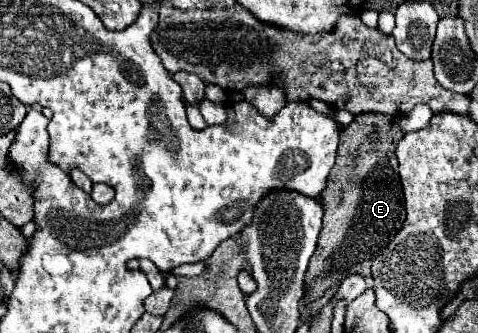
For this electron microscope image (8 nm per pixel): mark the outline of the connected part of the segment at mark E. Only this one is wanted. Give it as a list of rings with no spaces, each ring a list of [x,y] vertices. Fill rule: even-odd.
[[[385,114],[355,116],[355,120],[341,130],[337,162],[329,174],[325,190],[319,196],[325,208],[323,230],[305,274],[305,296],[301,298],[303,306],[319,300],[347,276],[359,274],[369,278],[373,258],[379,256],[379,252],[401,230],[405,222],[405,200],[395,158],[395,148],[401,138],[403,132],[399,132],[397,118]],[[373,130],[377,130],[379,138],[371,148],[367,140]]]

